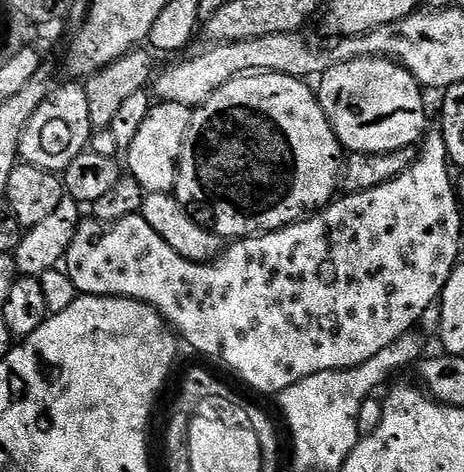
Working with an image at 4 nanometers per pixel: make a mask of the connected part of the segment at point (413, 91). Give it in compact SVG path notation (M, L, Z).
M384 55L335 62L324 70L319 81L318 96L322 111L348 153L410 149L429 128L420 82L403 65Z

